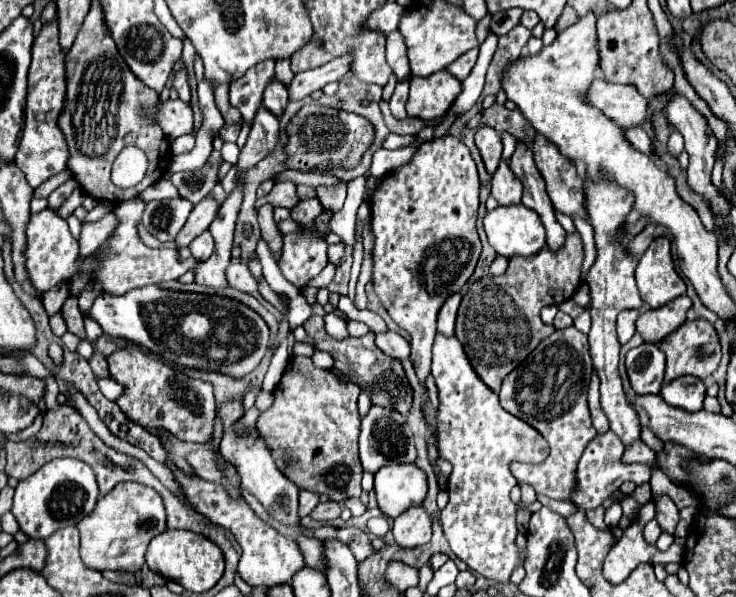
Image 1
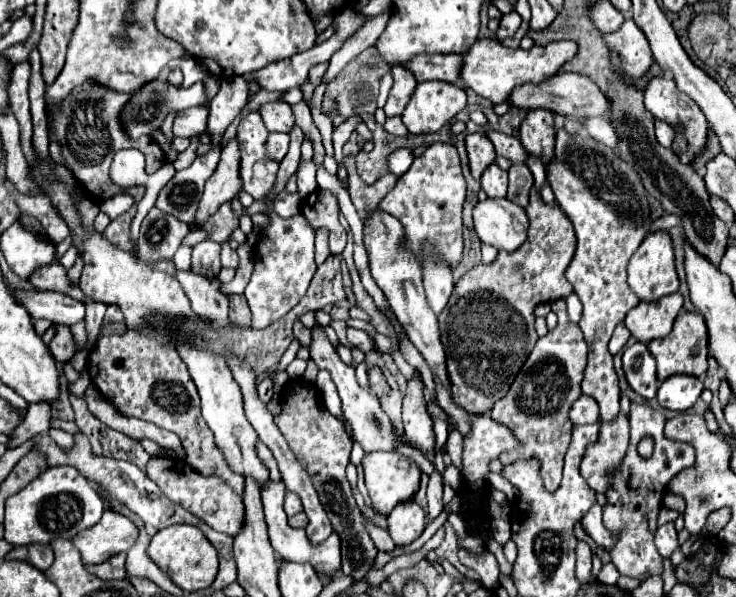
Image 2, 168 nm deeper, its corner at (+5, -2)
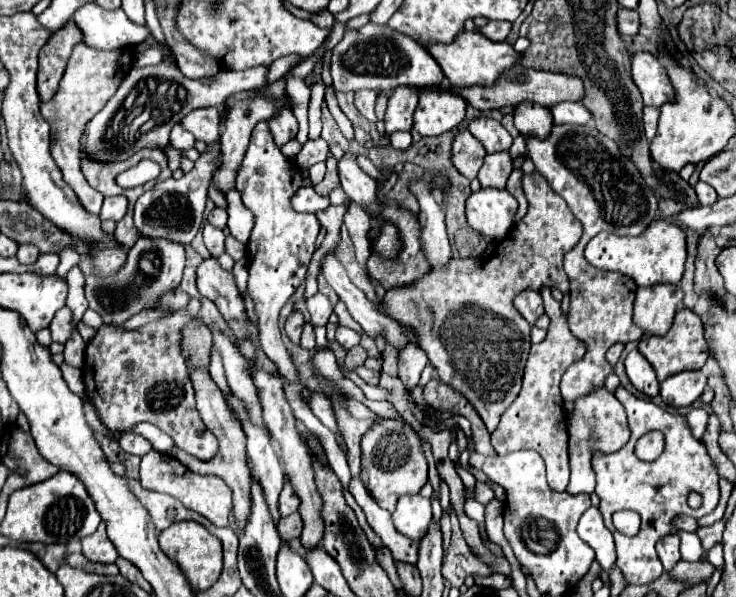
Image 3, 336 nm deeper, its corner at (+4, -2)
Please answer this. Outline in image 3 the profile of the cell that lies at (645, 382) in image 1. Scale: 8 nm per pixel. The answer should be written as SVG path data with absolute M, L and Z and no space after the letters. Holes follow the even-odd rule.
M632 350L626 356L624 364L626 364L626 374L628 374L628 378L636 390L640 390L646 396L658 396L656 372L650 366L650 362L638 350Z

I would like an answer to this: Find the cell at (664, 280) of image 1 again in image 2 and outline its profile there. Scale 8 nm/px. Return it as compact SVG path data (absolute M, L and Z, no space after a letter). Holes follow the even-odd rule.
M657 230L645 236L641 246L635 250L627 264L627 280L631 290L639 296L639 300L657 300L661 296L673 294L679 288L679 278L675 270L675 252L671 244L671 236L665 230Z

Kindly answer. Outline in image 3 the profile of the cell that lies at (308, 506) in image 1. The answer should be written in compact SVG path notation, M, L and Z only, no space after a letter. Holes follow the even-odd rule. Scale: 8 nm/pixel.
M286 484L284 490L282 490L282 494L280 494L280 514L282 516L288 516L288 514L296 512L298 506L300 506L300 498L296 498L292 486Z

